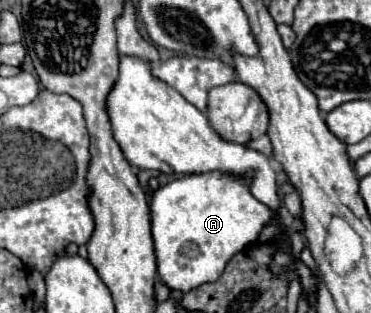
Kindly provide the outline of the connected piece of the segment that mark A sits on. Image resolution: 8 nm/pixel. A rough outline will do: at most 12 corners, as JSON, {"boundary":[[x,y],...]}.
{"boundary":[[245,174],[151,196],[159,280],[215,282],[277,216]]}

